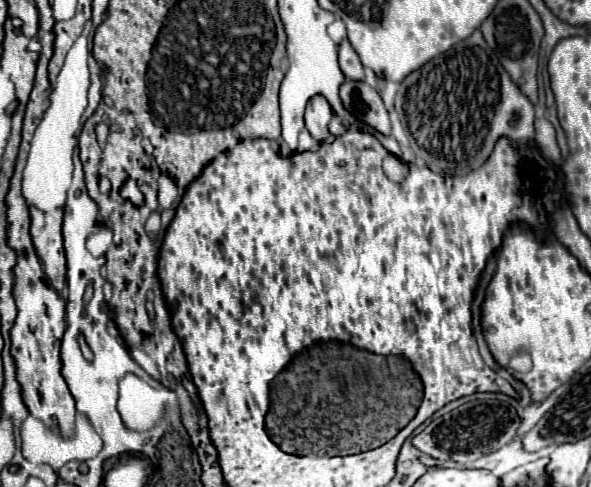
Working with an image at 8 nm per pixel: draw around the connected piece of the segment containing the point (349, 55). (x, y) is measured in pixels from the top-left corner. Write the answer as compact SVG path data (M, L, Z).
M342 39L340 47L338 47L338 61L340 61L340 69L346 79L364 81L364 69L362 69L360 57L356 55L356 51L352 49L348 39Z

